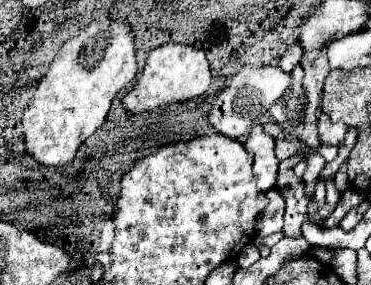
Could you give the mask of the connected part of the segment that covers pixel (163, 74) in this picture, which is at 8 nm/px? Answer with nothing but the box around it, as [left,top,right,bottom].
[123,43,211,113]

